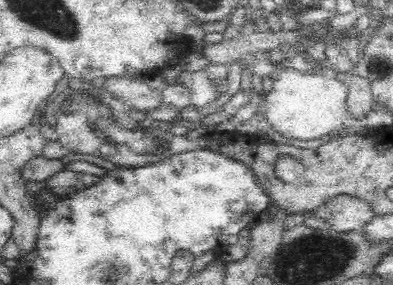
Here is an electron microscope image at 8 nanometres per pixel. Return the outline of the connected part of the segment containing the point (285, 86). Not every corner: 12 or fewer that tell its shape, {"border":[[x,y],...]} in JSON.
{"border":[[274,65],[262,101],[288,139],[328,135],[350,113],[337,75]]}

